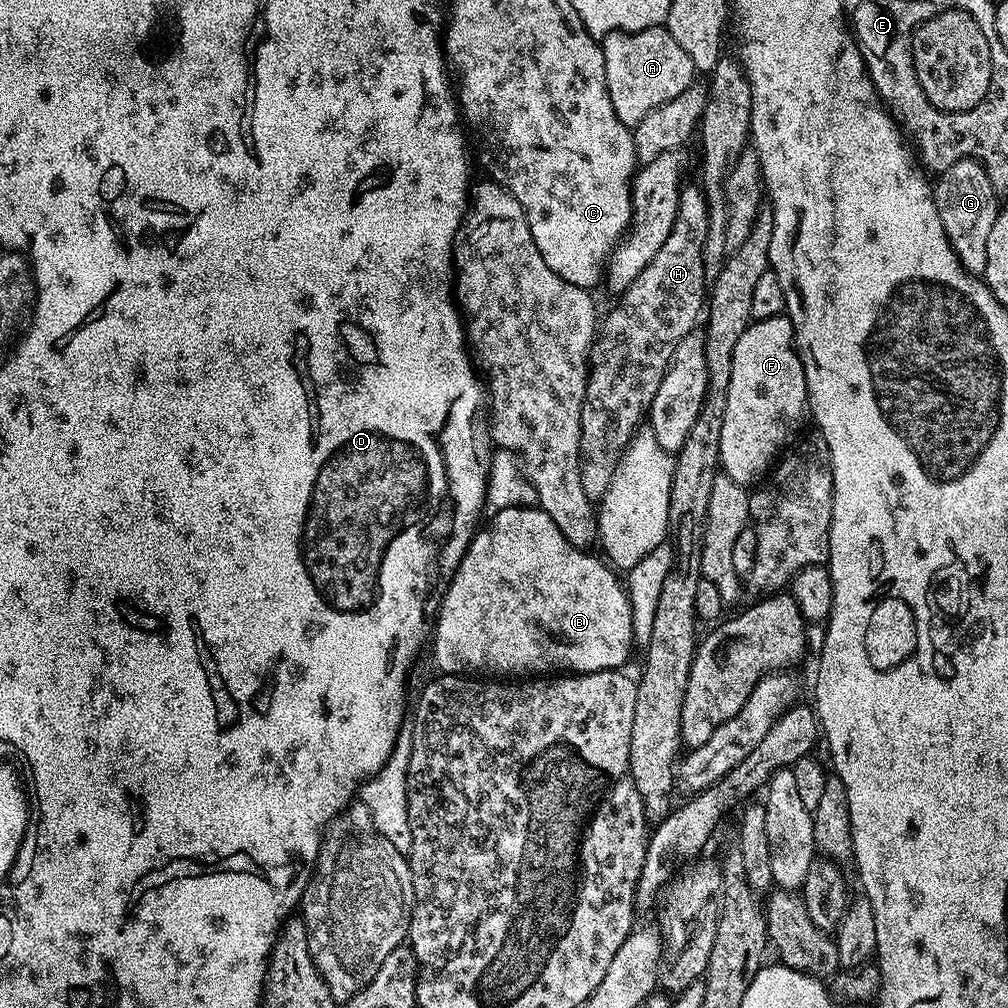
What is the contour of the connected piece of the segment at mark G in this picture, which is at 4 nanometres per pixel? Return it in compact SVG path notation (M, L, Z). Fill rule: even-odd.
M972 157L957 161L941 173L933 189L935 206L946 230L952 249L958 254L965 269L972 275L983 275L986 266L986 247L1000 209L996 187L982 162Z

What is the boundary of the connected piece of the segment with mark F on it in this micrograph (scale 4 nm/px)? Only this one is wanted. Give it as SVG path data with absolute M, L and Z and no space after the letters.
M787 315L753 320L742 338L738 338L738 346L734 346L734 370L730 374L726 398L726 418L722 418L720 468L723 475L729 476L736 484L755 485L769 471L773 461L785 451L789 443L787 440L799 430L800 423L804 416L806 420L809 412L806 374L796 346L796 329L792 327L792 321Z

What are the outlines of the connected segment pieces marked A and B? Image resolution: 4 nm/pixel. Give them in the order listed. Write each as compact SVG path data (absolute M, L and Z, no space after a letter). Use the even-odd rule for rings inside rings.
M663 25L636 32L611 32L603 37L601 48L606 61L606 82L611 102L614 103L614 110L619 120L628 127L635 127L650 110L684 93L695 81L693 60Z
M513 506L489 520L492 521L472 537L467 554L447 581L444 605L436 620L436 637L432 640L432 656L439 671L524 678L553 670L583 674L623 669L634 649L634 637L632 607L621 577L619 580L599 555L591 556L591 551L573 546L539 507Z

